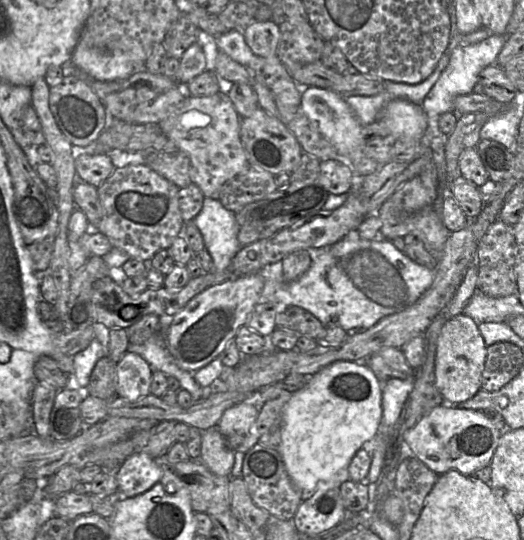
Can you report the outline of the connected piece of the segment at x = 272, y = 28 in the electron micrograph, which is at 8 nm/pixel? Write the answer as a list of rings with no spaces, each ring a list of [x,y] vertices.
[[[272,20],[252,21],[243,29],[243,35],[255,55],[265,58],[277,55],[280,31]]]

